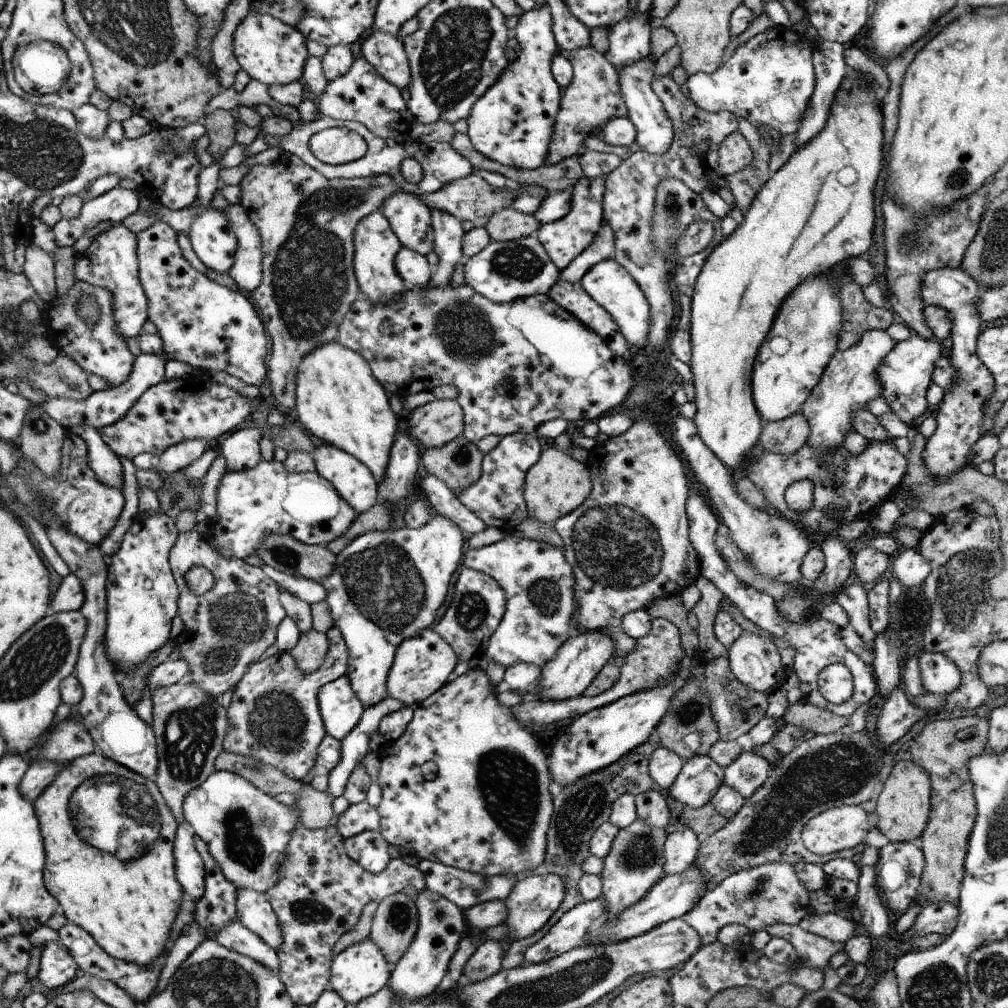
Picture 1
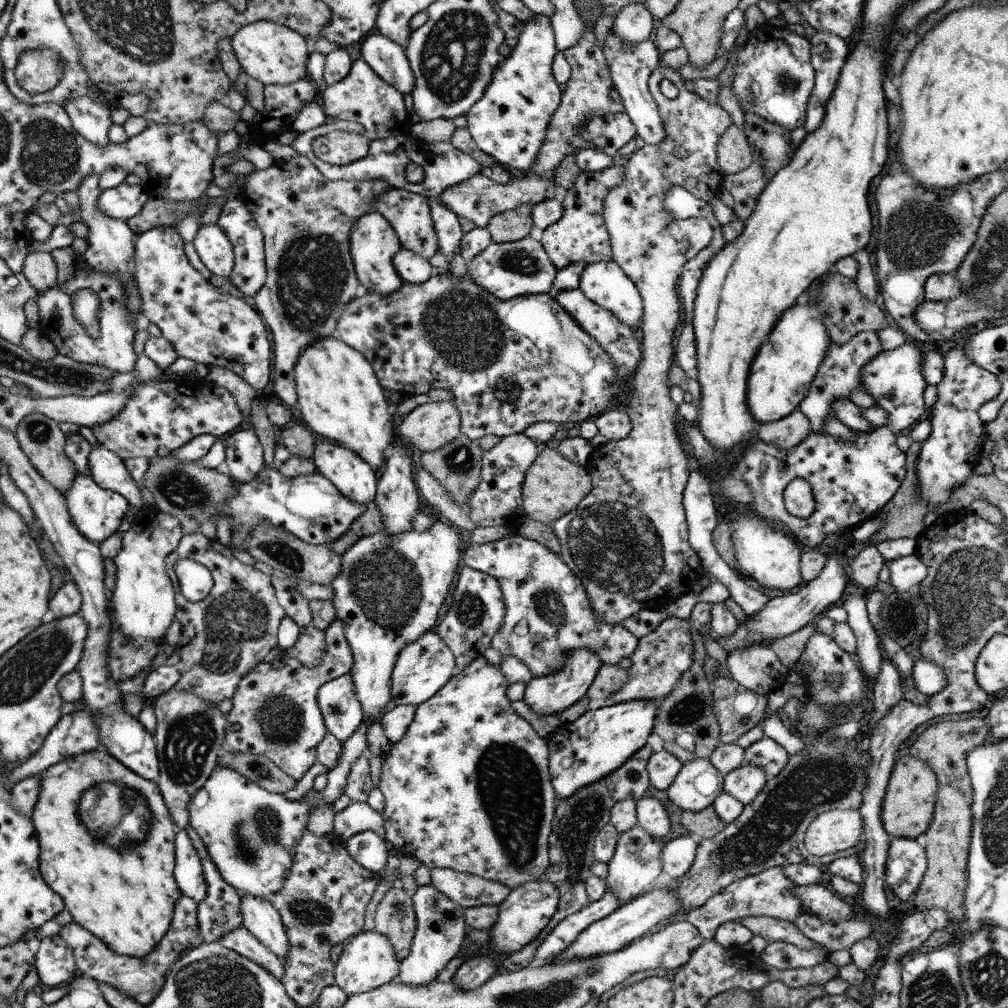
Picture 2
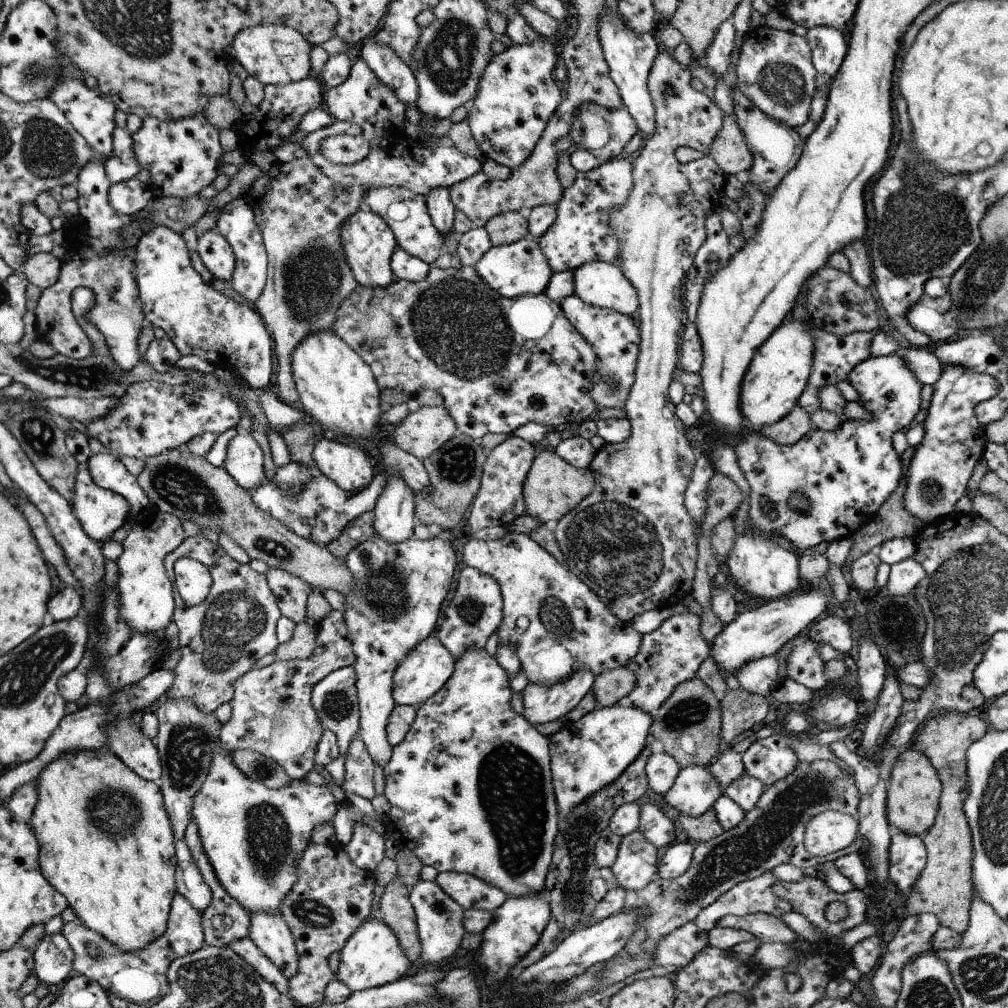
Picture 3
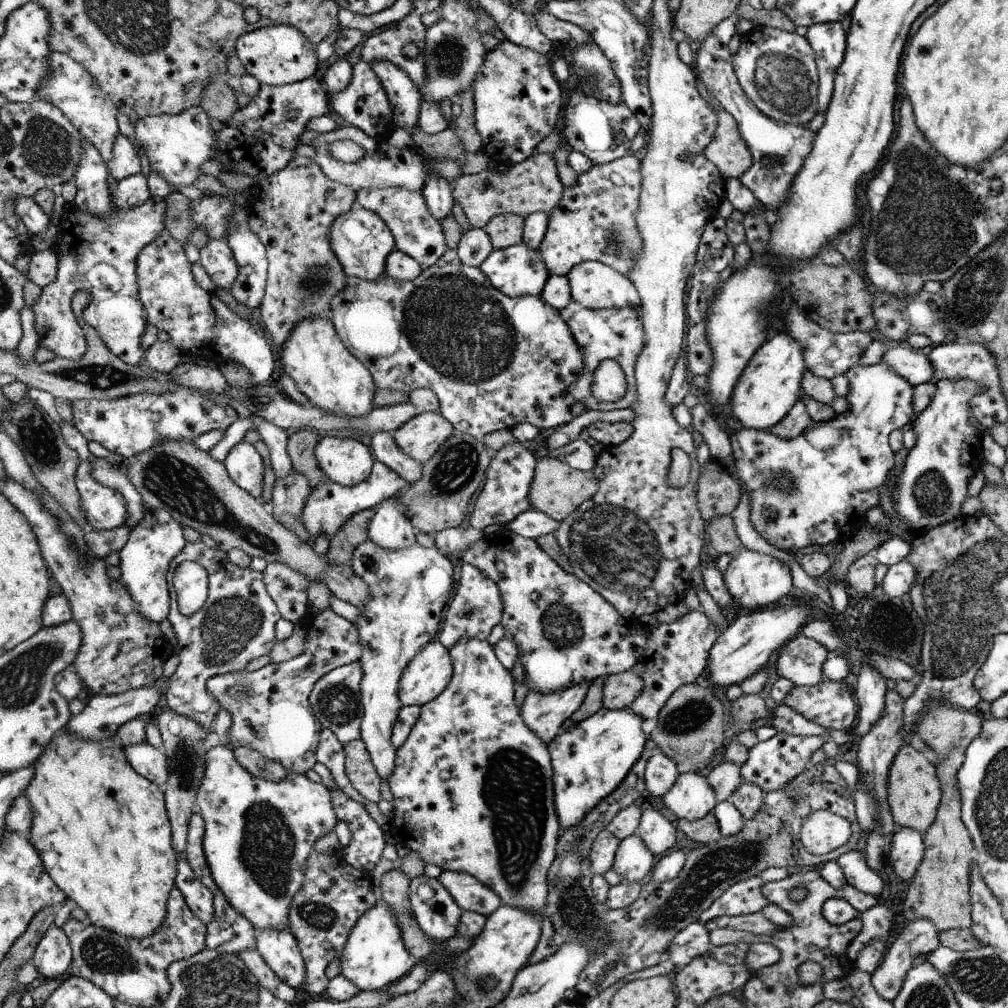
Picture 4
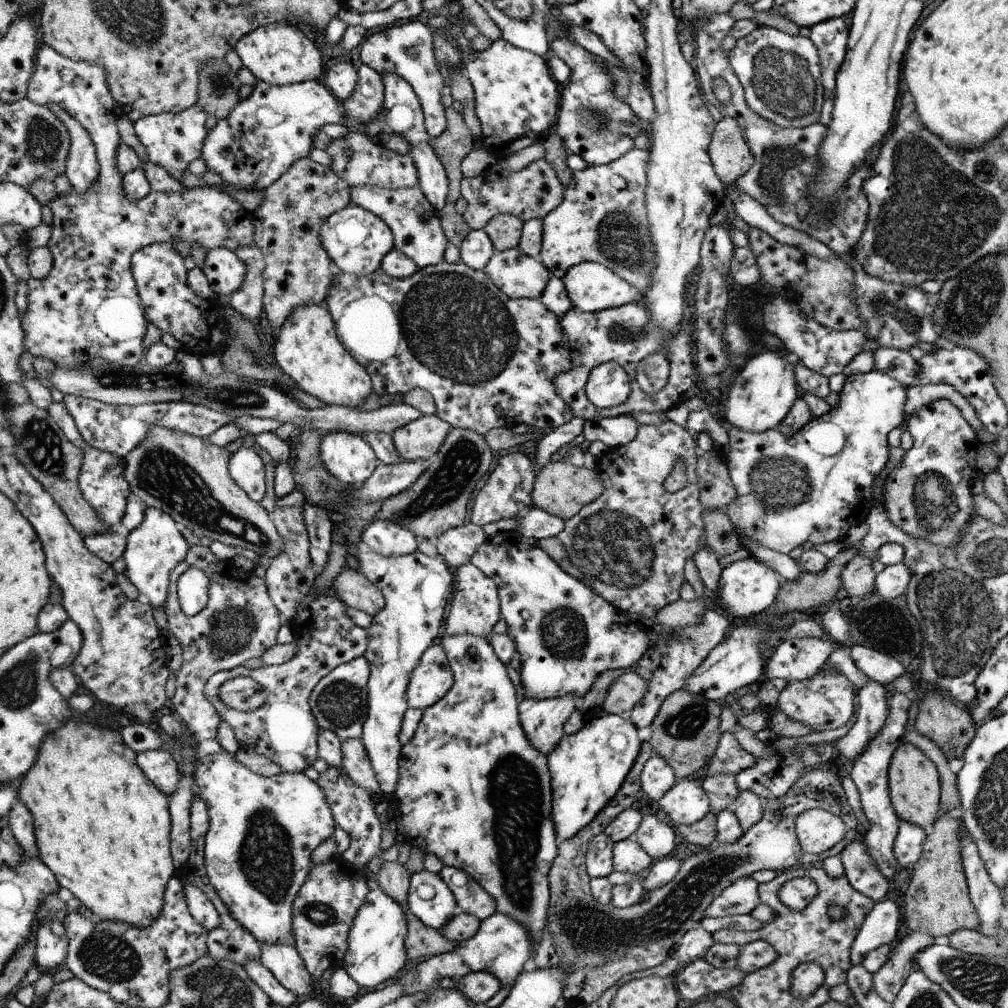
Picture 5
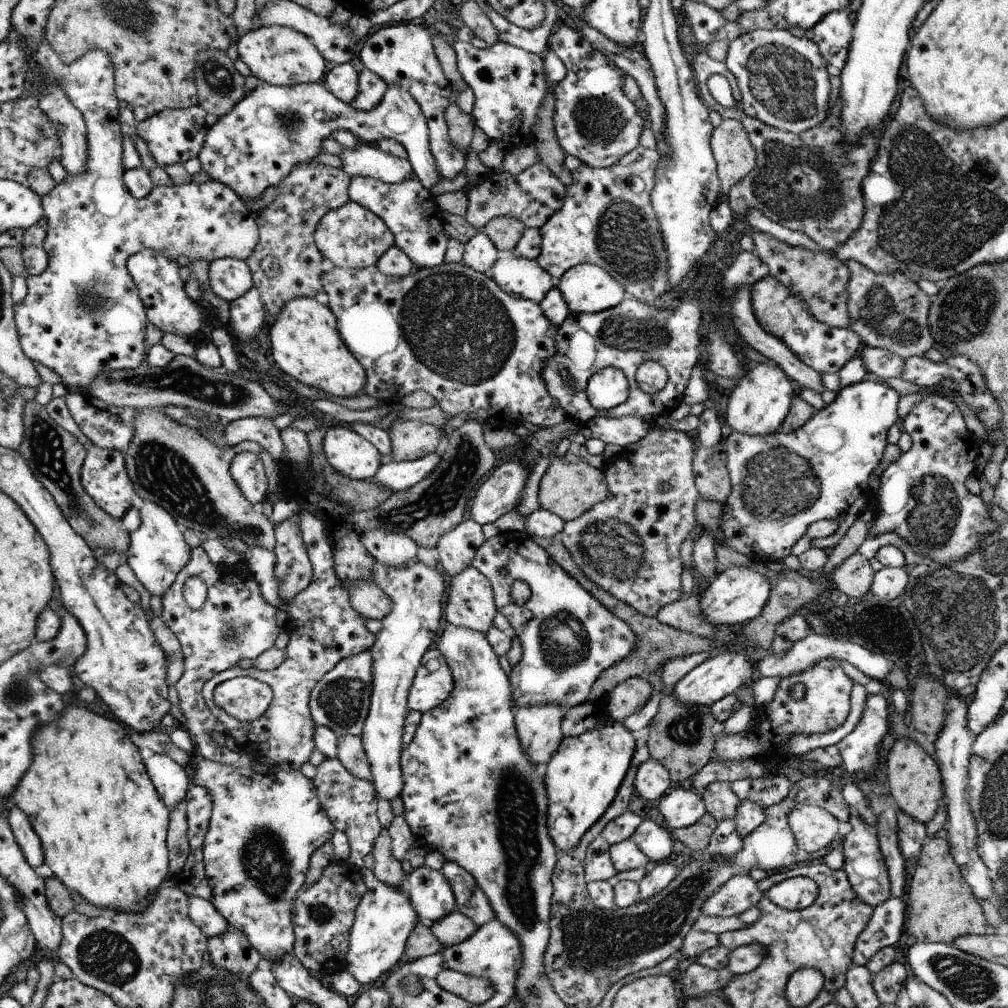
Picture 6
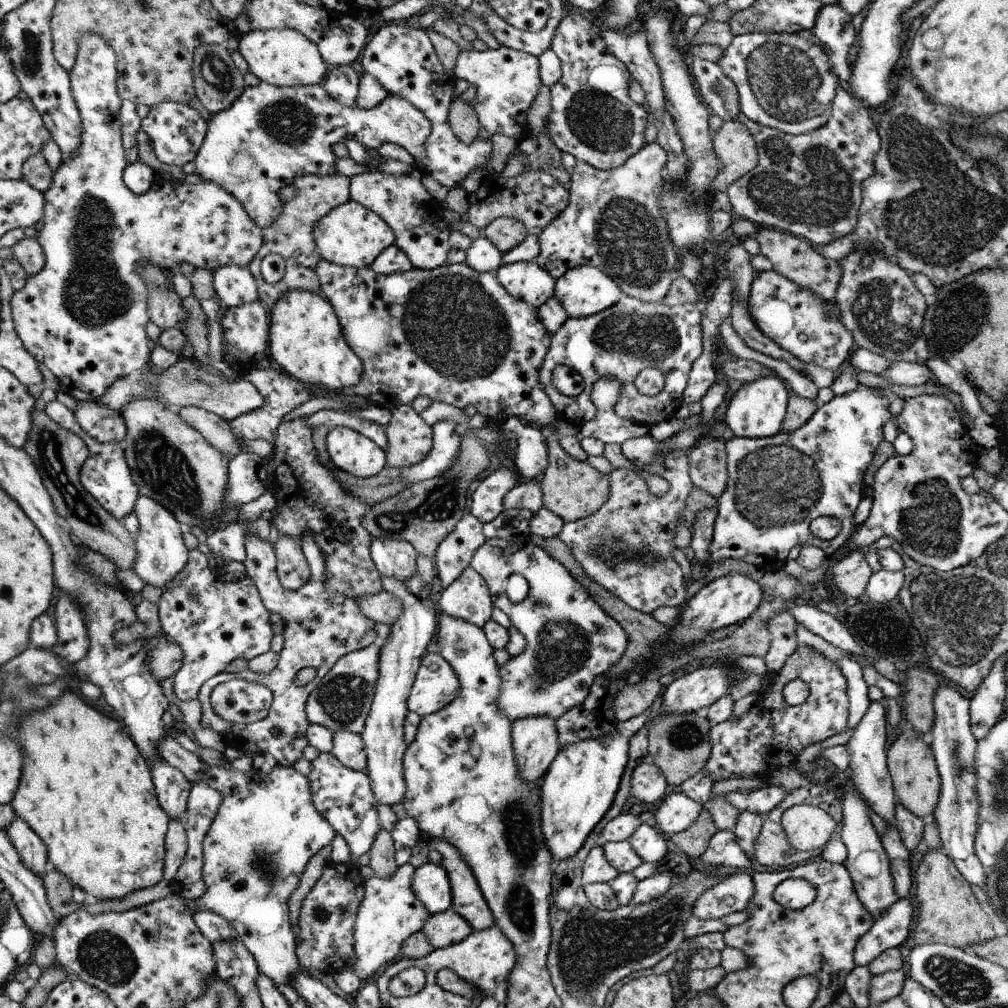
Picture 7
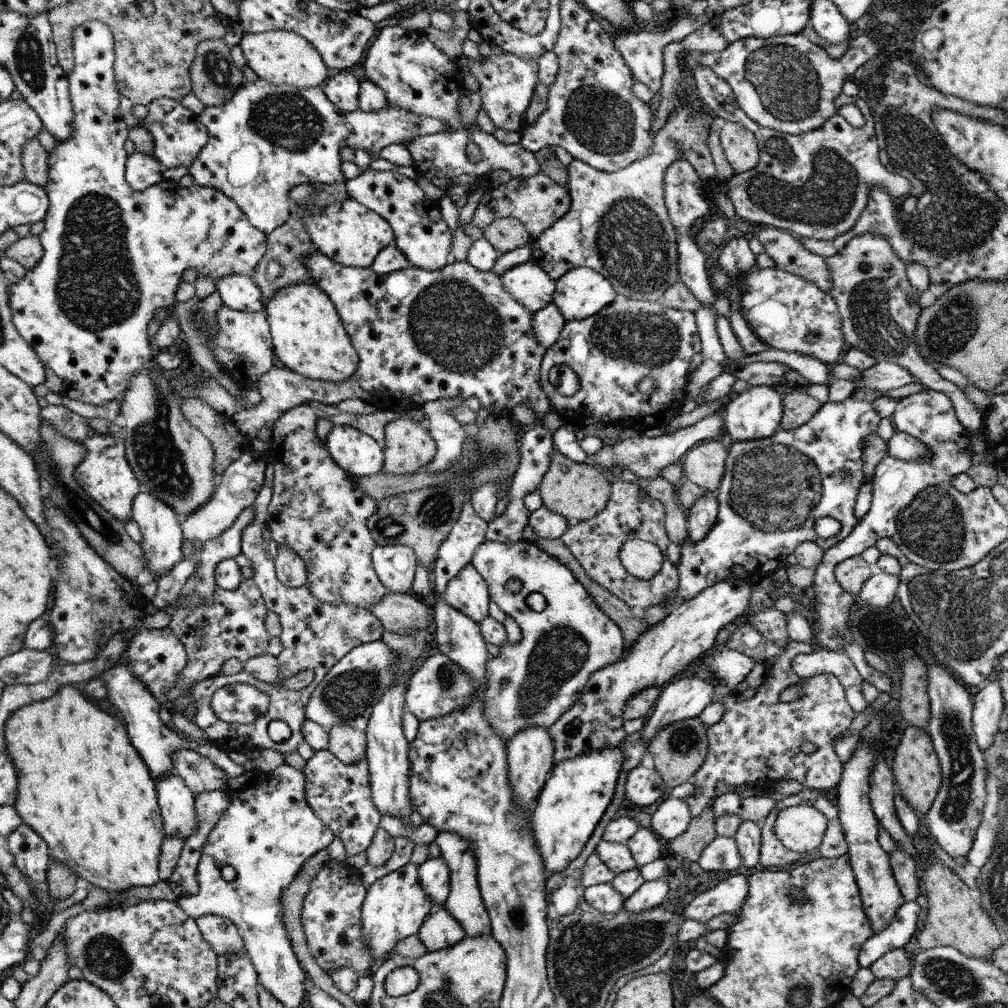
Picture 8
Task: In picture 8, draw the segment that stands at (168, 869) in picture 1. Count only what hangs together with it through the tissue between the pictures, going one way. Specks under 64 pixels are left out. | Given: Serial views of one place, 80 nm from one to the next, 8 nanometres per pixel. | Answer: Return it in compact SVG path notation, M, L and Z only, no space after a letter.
M70 684L60 686L58 692L52 698L42 700L41 702L27 702L24 708L20 708L20 711L17 711L8 720L8 730L6 730L7 747L12 754L12 758L16 760L16 768L20 772L19 803L16 804L15 808L24 818L24 823L28 824L30 828L34 829L47 842L51 858L54 861L68 866L70 870L74 870L78 874L78 878L85 879L96 888L101 888L114 894L120 894L131 887L154 886L160 881L159 862L163 843L167 838L162 810L159 808L159 802L156 802L156 790L158 788L154 788L151 772L147 768L143 757L138 756L138 750L130 744L131 740L128 740L128 734L120 720L116 720L114 716L102 712L76 686L71 686Z

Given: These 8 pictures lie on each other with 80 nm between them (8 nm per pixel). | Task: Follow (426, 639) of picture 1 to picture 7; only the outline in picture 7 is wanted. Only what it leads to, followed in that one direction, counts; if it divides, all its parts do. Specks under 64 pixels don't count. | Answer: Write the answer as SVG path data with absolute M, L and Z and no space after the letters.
M428 654L415 677L407 708L419 718L432 715L451 704L460 695L460 680L448 661L438 654Z

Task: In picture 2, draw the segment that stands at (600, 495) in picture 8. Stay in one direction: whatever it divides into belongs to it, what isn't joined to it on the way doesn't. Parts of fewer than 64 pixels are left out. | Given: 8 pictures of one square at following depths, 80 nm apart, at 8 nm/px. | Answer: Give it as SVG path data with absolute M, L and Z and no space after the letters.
M556 445L546 446L536 464L532 464L532 472L528 472L528 488L523 488L525 515L543 524L559 520L562 516L568 515L568 512L575 511L593 487L589 470L564 458Z

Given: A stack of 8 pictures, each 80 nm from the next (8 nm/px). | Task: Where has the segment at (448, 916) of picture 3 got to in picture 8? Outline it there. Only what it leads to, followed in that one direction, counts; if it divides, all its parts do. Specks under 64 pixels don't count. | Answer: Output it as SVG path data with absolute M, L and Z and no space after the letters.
M431 858L419 866L423 889L435 904L435 909L444 906L451 888L450 870L444 858Z

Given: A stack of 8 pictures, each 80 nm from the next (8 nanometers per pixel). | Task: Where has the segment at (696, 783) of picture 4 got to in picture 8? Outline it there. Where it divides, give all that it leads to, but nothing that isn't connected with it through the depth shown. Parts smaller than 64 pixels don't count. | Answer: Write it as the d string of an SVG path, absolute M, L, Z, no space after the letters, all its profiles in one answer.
M669 793L653 808L650 826L652 831L667 844L688 829L693 819L692 806L685 799Z

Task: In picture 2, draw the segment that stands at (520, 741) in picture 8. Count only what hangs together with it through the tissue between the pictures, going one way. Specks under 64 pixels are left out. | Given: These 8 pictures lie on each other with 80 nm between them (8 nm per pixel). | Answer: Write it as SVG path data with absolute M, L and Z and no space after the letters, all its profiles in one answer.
M576 648L576 651L567 657L563 668L547 676L532 678L525 686L523 700L536 714L558 716L587 695L602 666L603 661L600 660L598 652L592 652L592 648Z

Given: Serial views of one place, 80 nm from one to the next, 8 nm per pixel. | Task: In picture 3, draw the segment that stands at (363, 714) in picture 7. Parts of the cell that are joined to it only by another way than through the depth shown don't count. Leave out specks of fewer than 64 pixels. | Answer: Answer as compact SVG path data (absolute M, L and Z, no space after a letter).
M353 666L336 670L326 678L322 678L312 690L312 705L314 710L318 712L318 718L320 718L323 728L330 730L337 737L340 756L325 768L336 784L341 787L346 773L345 764L348 748L350 748L350 744L355 738L359 736L359 731L361 730L359 726L360 712L357 700L356 674Z

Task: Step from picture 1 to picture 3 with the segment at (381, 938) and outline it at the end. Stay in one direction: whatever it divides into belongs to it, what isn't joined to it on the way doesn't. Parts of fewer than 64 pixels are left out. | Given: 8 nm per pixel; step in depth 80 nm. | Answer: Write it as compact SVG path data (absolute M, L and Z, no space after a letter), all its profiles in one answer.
M395 877L385 887L379 911L379 919L390 925L397 934L410 962L414 963L420 959L423 946L419 937L415 908L411 904L407 887L399 877Z

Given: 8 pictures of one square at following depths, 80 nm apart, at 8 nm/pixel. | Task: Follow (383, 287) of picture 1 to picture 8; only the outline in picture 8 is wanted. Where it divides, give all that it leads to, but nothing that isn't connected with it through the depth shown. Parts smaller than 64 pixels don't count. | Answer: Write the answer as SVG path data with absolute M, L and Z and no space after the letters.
M350 196L339 204L331 203L324 208L312 208L305 222L316 250L342 265L371 267L384 248L395 245L395 234L391 225L378 213L365 208Z

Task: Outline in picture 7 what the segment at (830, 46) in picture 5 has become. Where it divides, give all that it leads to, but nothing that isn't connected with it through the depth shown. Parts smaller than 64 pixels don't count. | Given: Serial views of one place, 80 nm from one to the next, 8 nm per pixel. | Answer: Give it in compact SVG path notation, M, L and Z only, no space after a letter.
M828 4L819 12L815 27L811 30L824 46L824 52L828 52L832 72L842 77L849 76L851 72L849 54L856 40L852 19L842 6Z

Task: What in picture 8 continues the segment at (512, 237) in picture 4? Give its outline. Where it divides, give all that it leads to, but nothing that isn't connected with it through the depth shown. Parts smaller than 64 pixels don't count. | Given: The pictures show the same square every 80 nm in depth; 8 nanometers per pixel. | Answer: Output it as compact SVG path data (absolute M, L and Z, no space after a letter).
M513 217L496 220L491 227L483 229L483 237L499 254L526 246L532 240L523 222Z

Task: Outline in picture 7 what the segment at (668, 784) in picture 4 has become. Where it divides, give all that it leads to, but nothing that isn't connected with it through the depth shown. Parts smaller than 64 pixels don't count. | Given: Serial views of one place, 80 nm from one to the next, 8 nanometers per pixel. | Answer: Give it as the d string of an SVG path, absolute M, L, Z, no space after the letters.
M641 763L632 772L631 796L646 804L659 804L668 788L667 777L654 764Z

